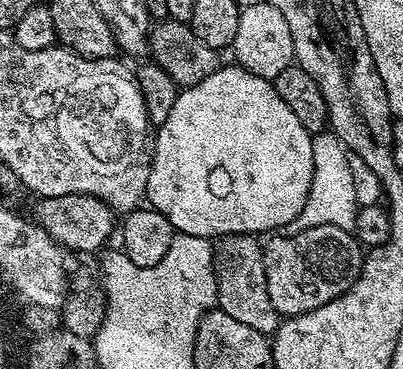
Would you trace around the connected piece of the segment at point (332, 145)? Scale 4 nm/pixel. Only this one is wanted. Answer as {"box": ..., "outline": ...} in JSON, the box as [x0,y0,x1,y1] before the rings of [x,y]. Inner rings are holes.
{"box":[281,131,360,237],"outline":[[[323,131],[313,136],[312,159],[313,177],[312,187],[309,188],[309,199],[305,201],[300,215],[281,229],[281,236],[291,237],[306,229],[320,226],[340,227],[341,230],[348,231],[354,229],[360,201],[357,201],[358,187],[354,171],[350,167],[349,152],[332,131]]]}

